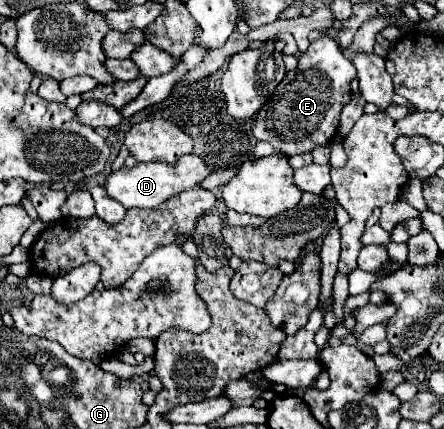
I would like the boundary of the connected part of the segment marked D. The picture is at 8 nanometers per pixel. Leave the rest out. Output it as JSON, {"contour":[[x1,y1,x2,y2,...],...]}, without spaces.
{"contour":[[187,154,175,166,163,162,145,162,145,164,139,162,133,168,121,168,117,172,111,172,111,176,105,180,105,188,109,196,119,200,125,208,157,208,159,204,167,202,171,196,177,196,185,190,197,190,199,184,211,172,213,170,203,162,201,156]]}

